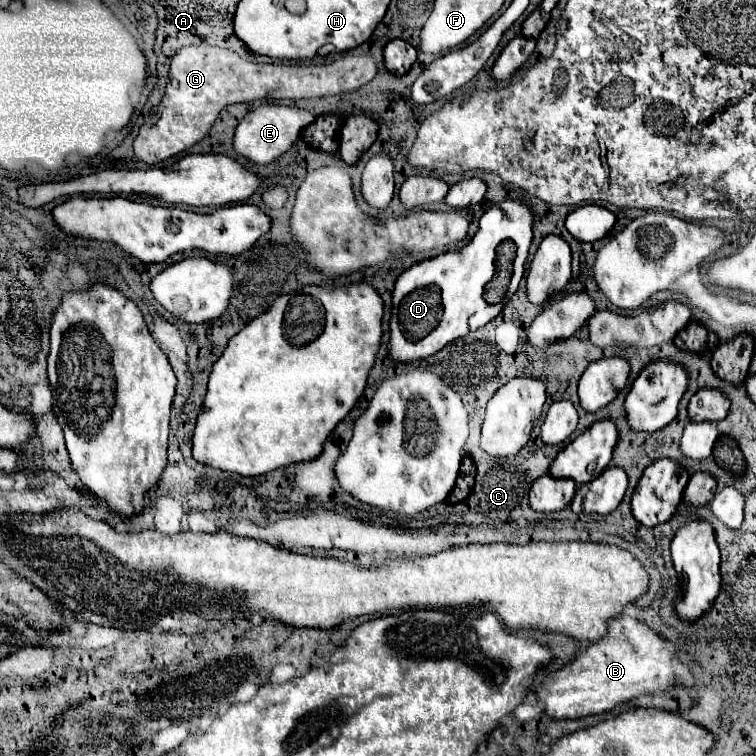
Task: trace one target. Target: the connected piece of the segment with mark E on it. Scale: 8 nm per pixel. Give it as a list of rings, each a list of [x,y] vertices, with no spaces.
[[[258,106],[256,110],[248,112],[236,126],[234,150],[254,164],[270,164],[286,150],[290,150],[300,132],[314,120],[316,116],[312,116],[308,110],[298,110],[290,106]]]

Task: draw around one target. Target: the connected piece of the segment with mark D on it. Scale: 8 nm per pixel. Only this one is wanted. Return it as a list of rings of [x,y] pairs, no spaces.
[[[504,200],[494,204],[480,218],[480,228],[470,244],[458,252],[446,252],[436,258],[418,262],[398,276],[392,290],[390,340],[386,352],[394,364],[410,364],[428,358],[440,352],[448,342],[478,330],[500,314],[504,304],[488,304],[482,294],[484,286],[496,272],[496,248],[502,240],[512,240],[516,244],[516,258],[512,268],[524,270],[532,242],[532,212],[522,202]]]

